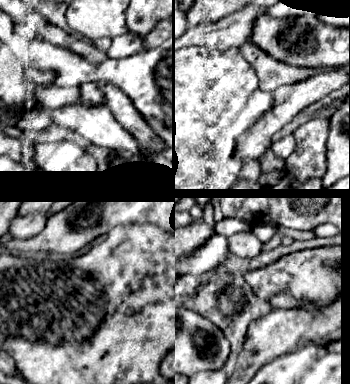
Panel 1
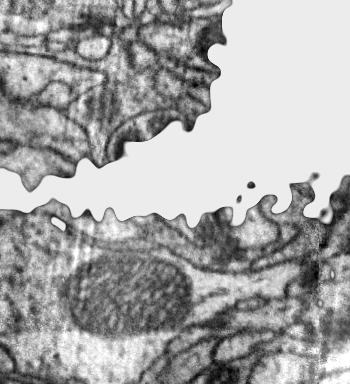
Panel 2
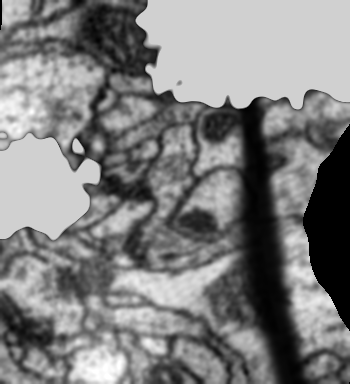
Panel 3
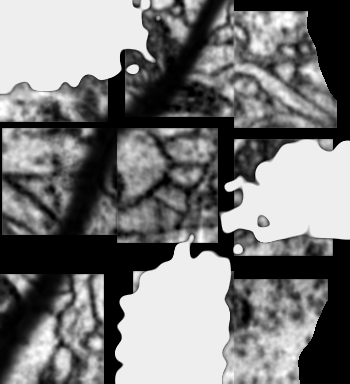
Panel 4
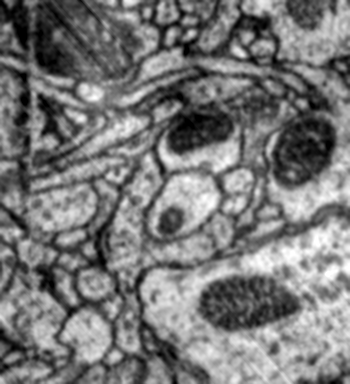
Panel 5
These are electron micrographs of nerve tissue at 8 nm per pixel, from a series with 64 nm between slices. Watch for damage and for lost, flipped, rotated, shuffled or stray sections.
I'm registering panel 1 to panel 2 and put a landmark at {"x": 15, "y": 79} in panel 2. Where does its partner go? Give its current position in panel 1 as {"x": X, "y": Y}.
{"x": 324, "y": 277}

